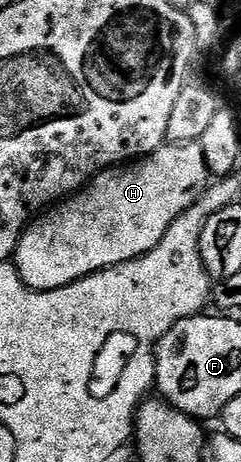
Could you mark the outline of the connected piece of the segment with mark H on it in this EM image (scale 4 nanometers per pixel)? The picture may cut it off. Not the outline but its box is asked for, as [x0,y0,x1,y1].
[17,142,211,291]

